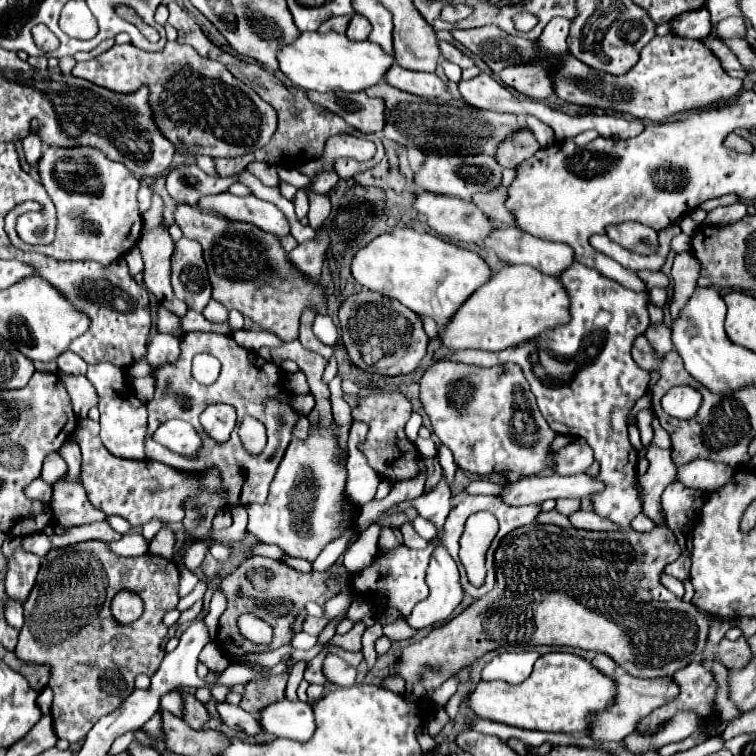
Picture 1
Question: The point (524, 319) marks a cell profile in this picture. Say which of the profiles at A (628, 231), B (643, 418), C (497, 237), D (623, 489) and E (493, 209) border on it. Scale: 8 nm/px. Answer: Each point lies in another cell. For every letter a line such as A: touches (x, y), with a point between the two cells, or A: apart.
A: apart
B: apart
C: touches (533, 267)
D: touches (534, 337)
E: apart

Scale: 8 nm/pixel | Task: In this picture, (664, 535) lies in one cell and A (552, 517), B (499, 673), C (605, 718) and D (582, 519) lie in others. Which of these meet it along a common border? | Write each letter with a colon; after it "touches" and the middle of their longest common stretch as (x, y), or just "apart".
A: touches (552, 524)
B: touches (520, 650)
C: touches (648, 678)
D: touches (595, 530)

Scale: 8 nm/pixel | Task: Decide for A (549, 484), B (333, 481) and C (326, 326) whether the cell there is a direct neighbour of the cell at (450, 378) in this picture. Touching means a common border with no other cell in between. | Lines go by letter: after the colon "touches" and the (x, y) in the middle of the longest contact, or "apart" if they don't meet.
A: touches (530, 475)
B: apart
C: apart

